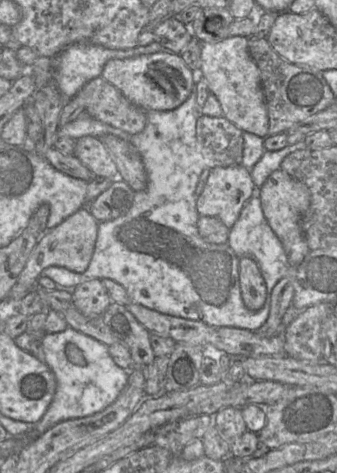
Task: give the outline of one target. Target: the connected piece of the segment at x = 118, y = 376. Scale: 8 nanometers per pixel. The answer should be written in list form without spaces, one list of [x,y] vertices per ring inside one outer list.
[[[71,327],[57,333],[46,333],[41,339],[41,346],[44,362],[55,376],[56,391],[51,404],[43,417],[33,425],[29,436],[38,436],[60,422],[84,418],[102,411],[115,401],[127,383],[129,371],[115,364],[109,354],[108,346]]]

